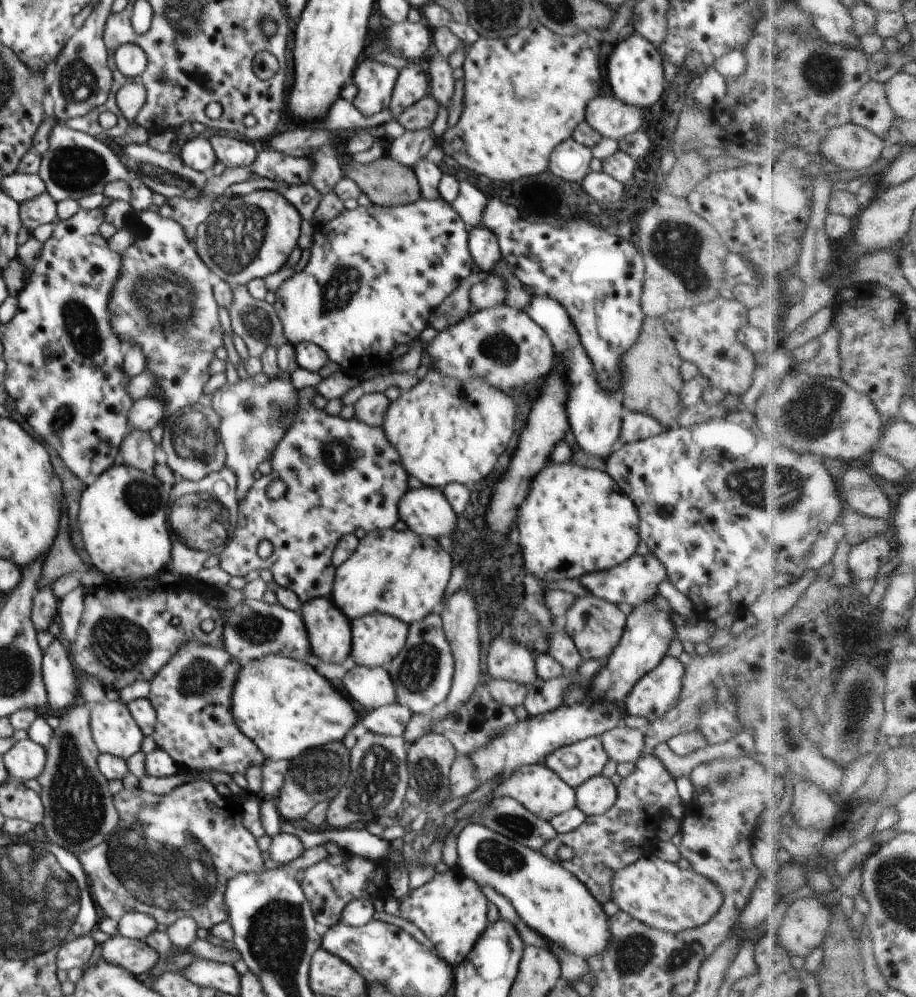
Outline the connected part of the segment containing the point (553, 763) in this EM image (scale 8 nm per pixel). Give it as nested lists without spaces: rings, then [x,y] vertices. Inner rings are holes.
[[[592,737],[556,749],[545,756],[542,762],[560,776],[566,784],[575,789],[589,778],[600,775],[608,760],[609,756],[604,750],[601,740],[598,737]],[[568,752],[574,754],[579,760],[578,766],[575,768],[567,768],[562,763],[562,756]]]

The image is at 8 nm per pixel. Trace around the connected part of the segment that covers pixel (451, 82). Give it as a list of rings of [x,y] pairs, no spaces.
[[[438,54],[428,60],[430,72],[430,92],[440,105],[448,110],[454,95],[455,79],[452,77],[453,68],[448,61]]]

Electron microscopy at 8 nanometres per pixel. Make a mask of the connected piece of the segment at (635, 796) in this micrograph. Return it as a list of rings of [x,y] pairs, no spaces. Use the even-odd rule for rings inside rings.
[[[653,753],[642,755],[635,762],[635,769],[632,774],[624,777],[617,787],[617,799],[610,810],[601,815],[586,816],[584,822],[577,826],[573,831],[557,834],[552,840],[549,840],[539,851],[551,861],[562,865],[568,872],[571,872],[580,882],[586,885],[586,888],[592,893],[592,896],[603,905],[612,900],[613,892],[611,889],[612,877],[615,872],[621,868],[626,868],[629,864],[636,862],[640,857],[651,856],[656,853],[658,840],[654,836],[659,836],[659,825],[656,821],[660,814],[670,812],[670,816],[682,820],[687,808],[681,796],[677,791],[677,784],[671,772],[662,764],[662,761]],[[560,846],[570,846],[574,850],[574,857],[568,861],[561,861],[556,855]]]

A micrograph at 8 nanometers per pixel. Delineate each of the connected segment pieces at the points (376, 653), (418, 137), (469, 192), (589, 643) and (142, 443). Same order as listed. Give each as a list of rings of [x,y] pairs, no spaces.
[[[386,613],[351,620],[351,656],[357,665],[387,667],[404,648],[409,625]]]
[[[429,129],[406,131],[393,140],[386,154],[396,162],[399,162],[403,167],[408,167],[413,170],[415,164],[419,160],[424,159],[428,151],[435,145],[435,137]]]
[[[469,181],[459,183],[458,196],[451,202],[456,214],[468,228],[482,224],[481,216],[486,204],[486,196]]]
[[[591,596],[578,597],[567,610],[565,631],[574,641],[582,660],[606,661],[614,652],[622,638],[627,616],[618,609],[618,605],[607,600]]]
[[[133,430],[121,442],[119,453],[124,465],[152,475],[157,464],[154,459],[155,448],[149,432]]]

